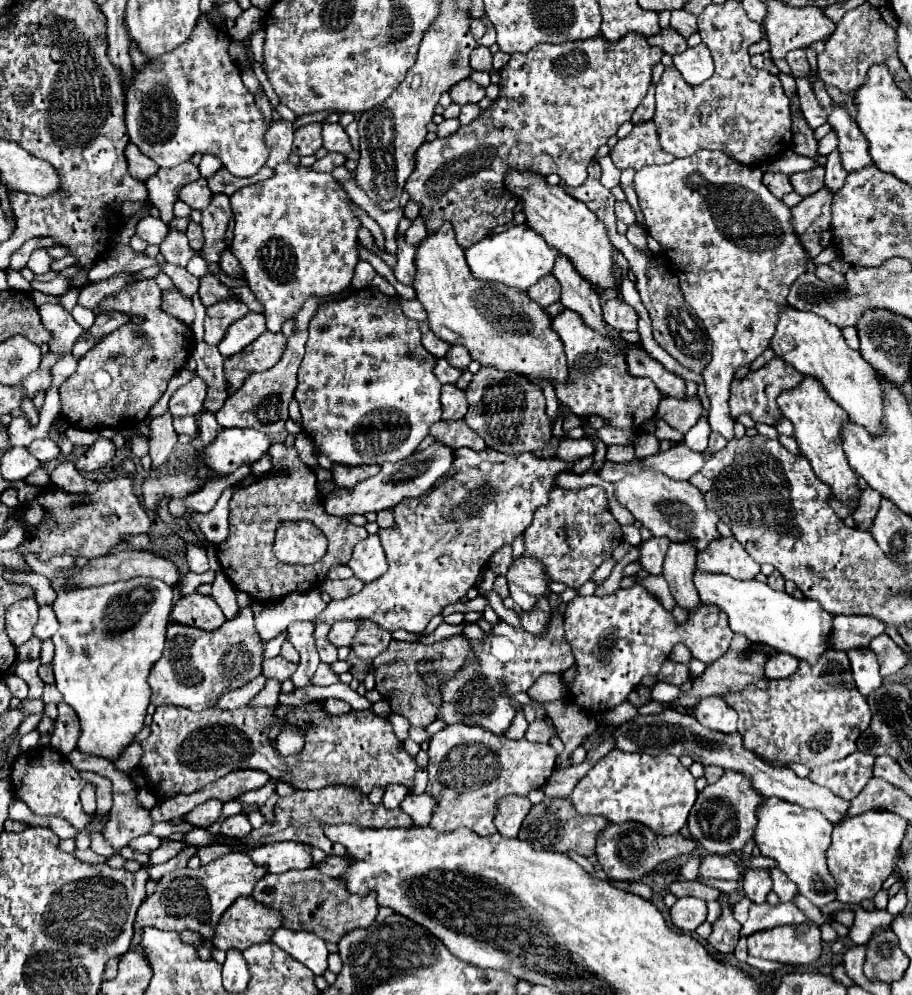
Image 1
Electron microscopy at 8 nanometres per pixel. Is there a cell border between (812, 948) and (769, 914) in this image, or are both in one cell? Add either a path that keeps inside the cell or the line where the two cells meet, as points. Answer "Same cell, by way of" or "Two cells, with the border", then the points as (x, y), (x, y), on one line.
Two cells, with the border (747, 937), (750, 934), (754, 934), (754, 932), (770, 930), (770, 928), (776, 928), (776, 926), (783, 926), (784, 924), (809, 923)

